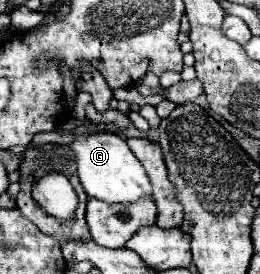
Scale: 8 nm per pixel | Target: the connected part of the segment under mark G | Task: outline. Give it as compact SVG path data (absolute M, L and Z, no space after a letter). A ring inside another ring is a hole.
M93 133L87 137L79 137L71 143L71 149L77 157L77 173L81 185L89 197L95 197L105 203L121 203L131 205L137 199L153 197L153 185L145 167L137 161L133 151L129 149L127 141L115 133Z

